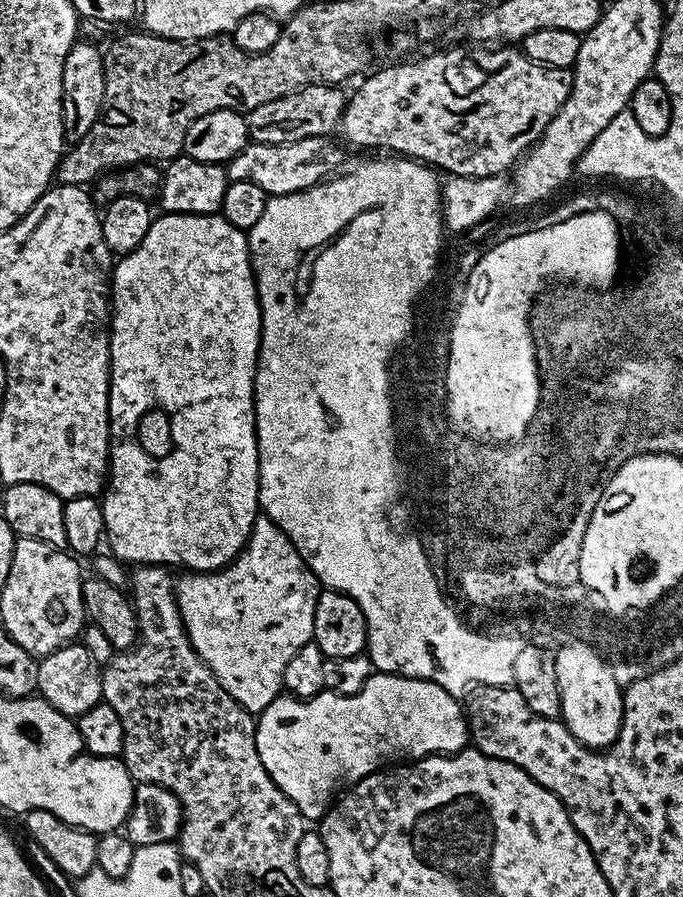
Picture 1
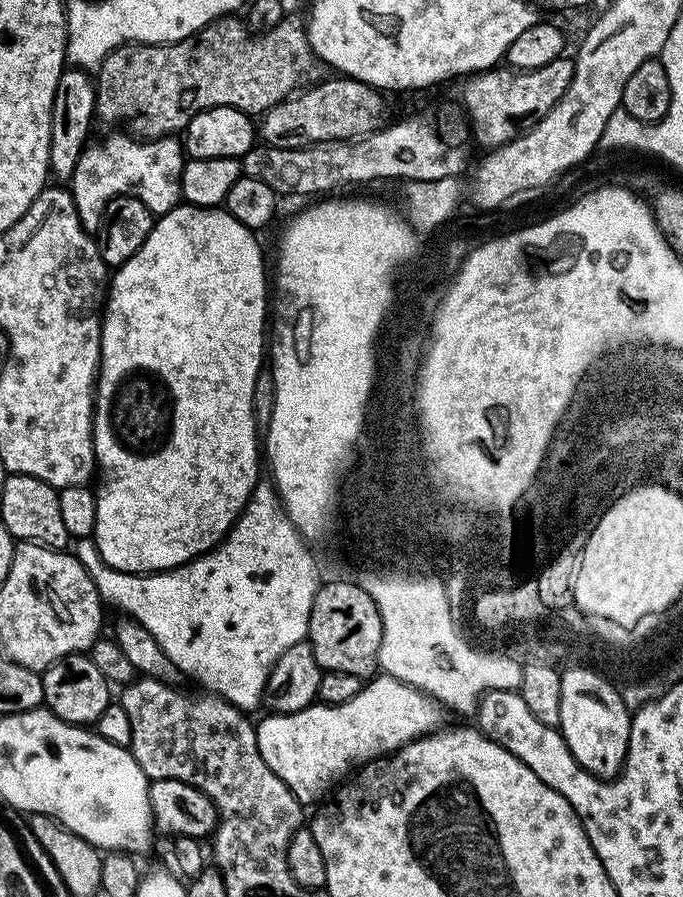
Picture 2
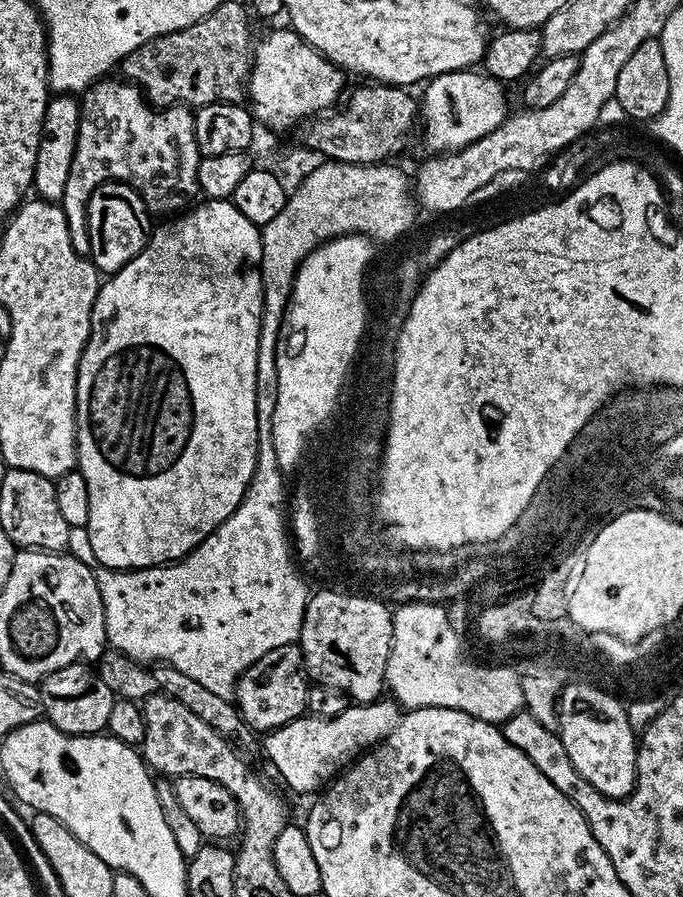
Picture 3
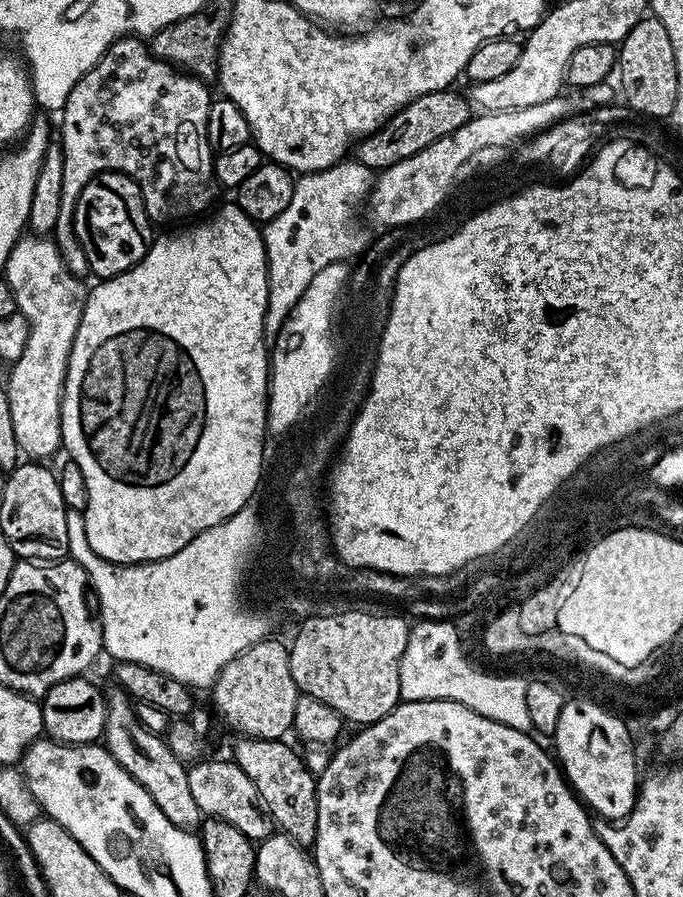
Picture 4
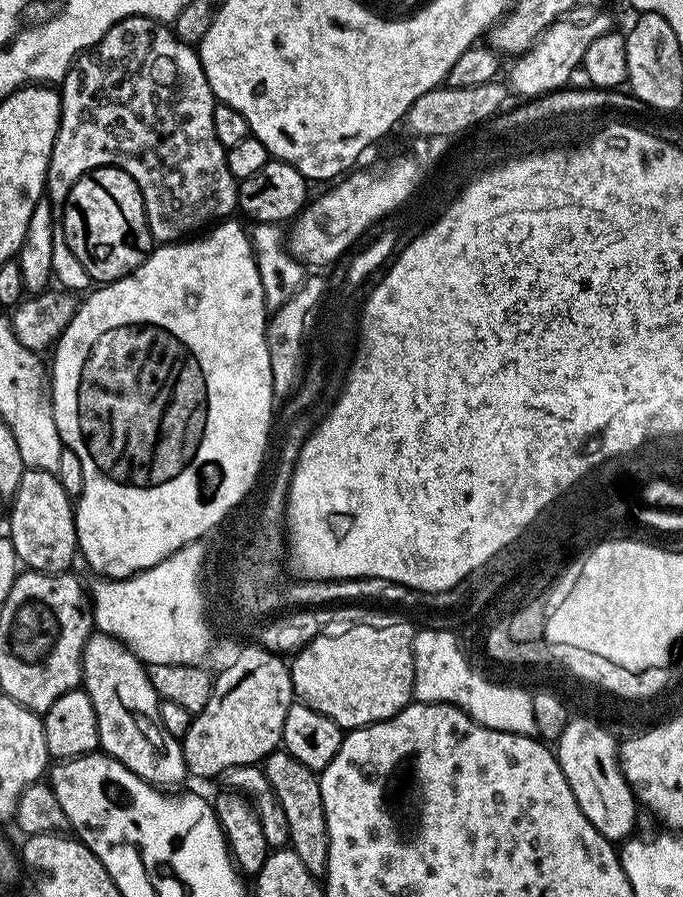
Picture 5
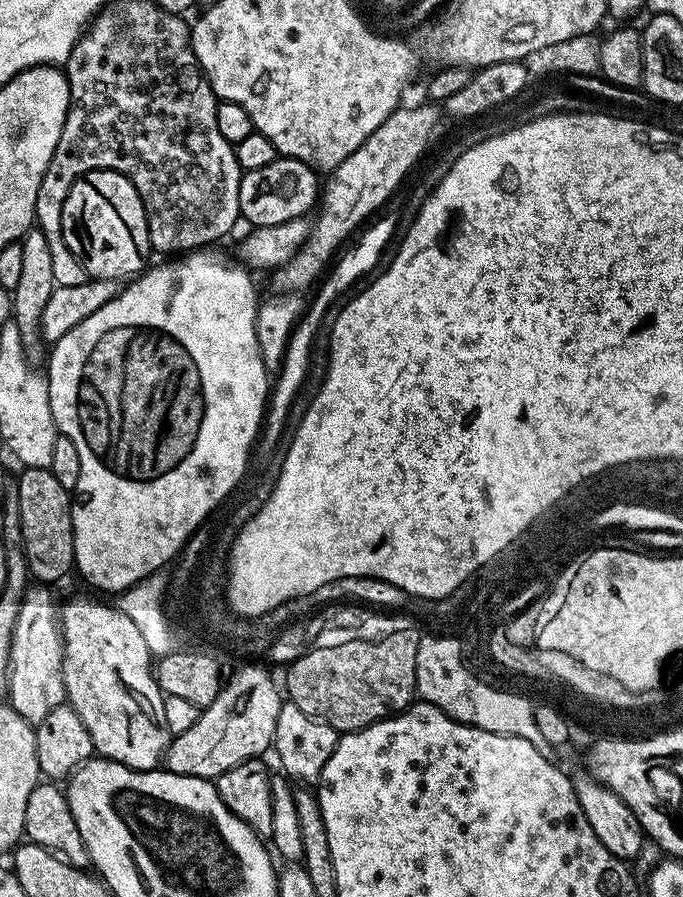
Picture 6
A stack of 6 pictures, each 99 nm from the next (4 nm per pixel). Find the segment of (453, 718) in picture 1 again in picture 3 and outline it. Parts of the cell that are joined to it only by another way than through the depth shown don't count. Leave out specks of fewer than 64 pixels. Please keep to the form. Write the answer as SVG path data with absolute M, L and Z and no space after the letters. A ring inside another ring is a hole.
M381 698L371 704L353 703L338 718L323 720L307 714L280 728L273 728L262 740L264 752L276 772L296 792L321 791L337 774L345 771L361 754L375 748L394 730L402 715L395 699Z

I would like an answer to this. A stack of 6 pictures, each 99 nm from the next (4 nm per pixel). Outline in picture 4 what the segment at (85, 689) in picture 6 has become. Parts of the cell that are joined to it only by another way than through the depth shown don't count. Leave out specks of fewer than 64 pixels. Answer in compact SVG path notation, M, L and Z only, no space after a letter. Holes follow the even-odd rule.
M109 691L106 699L108 713L104 723L103 739L112 757L148 791L158 810L162 810L162 814L166 814L166 818L170 818L174 826L189 830L199 829L202 814L198 810L198 802L194 802L194 797L190 794L188 768L185 761L179 760L172 753L164 736L156 736L142 726L127 692Z

